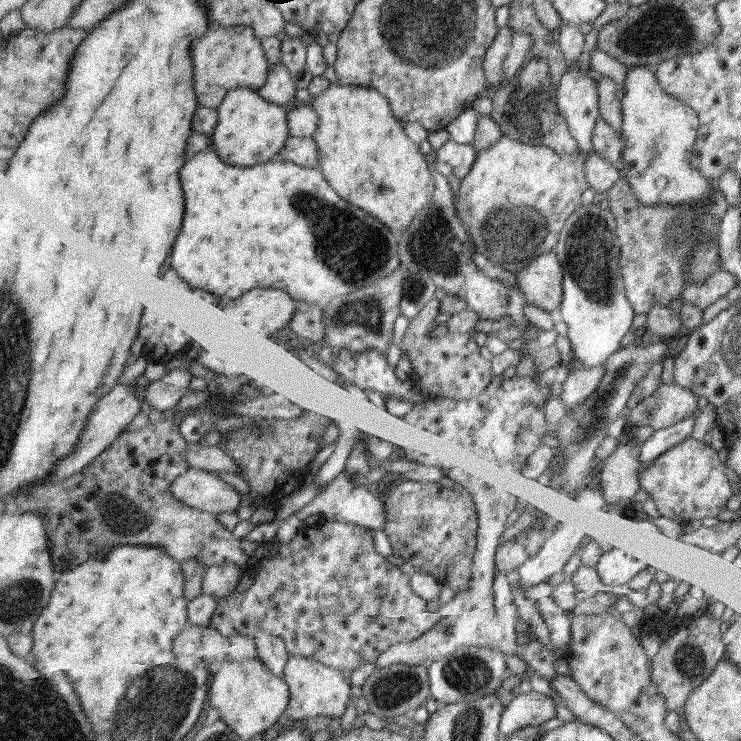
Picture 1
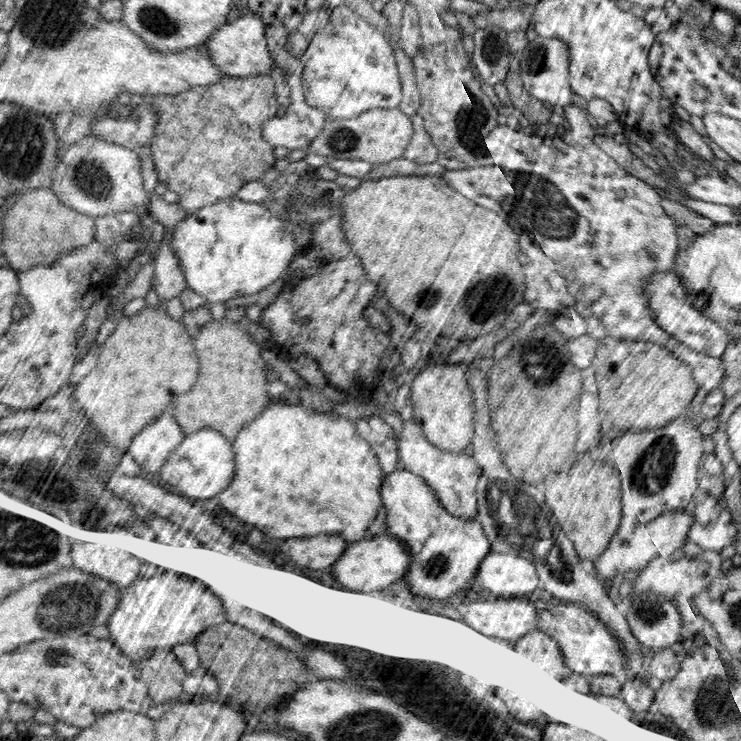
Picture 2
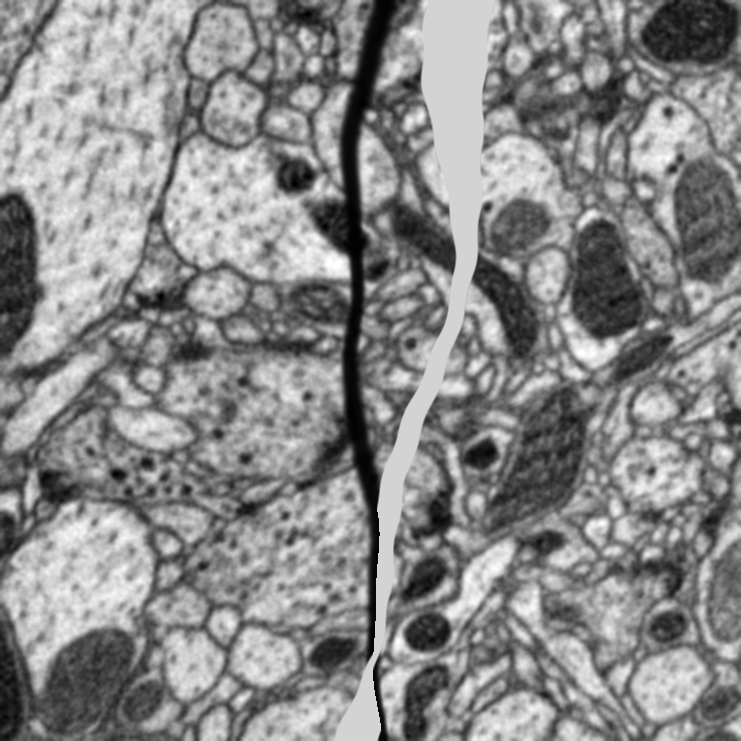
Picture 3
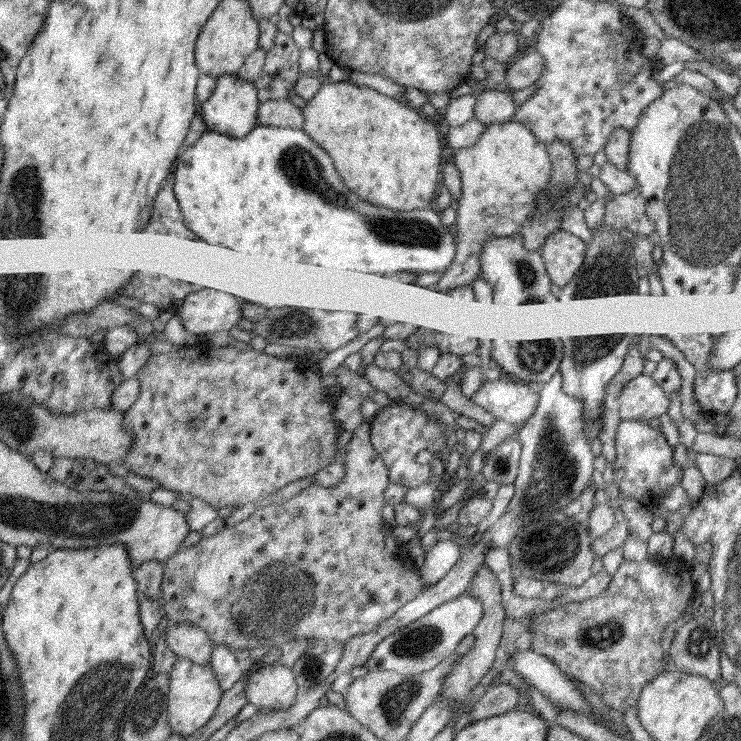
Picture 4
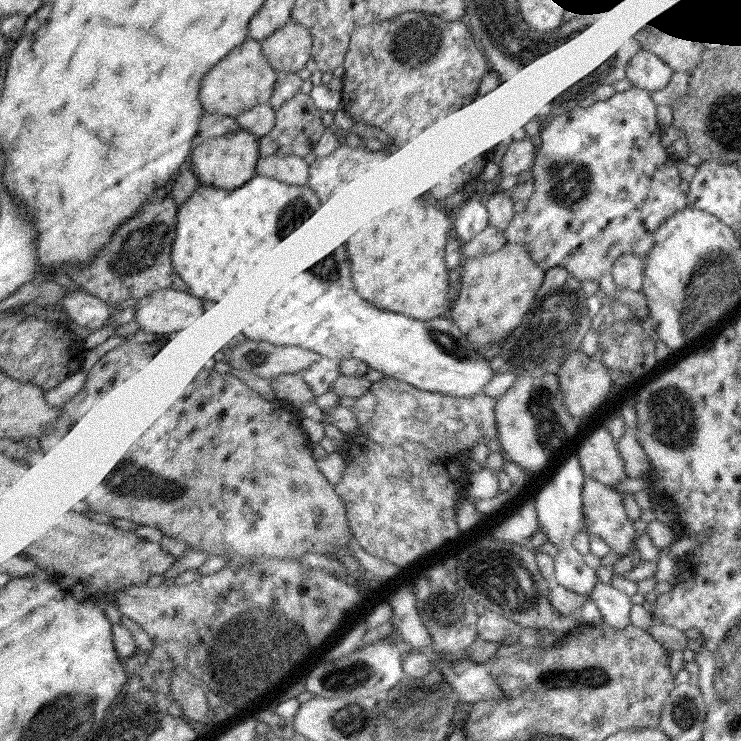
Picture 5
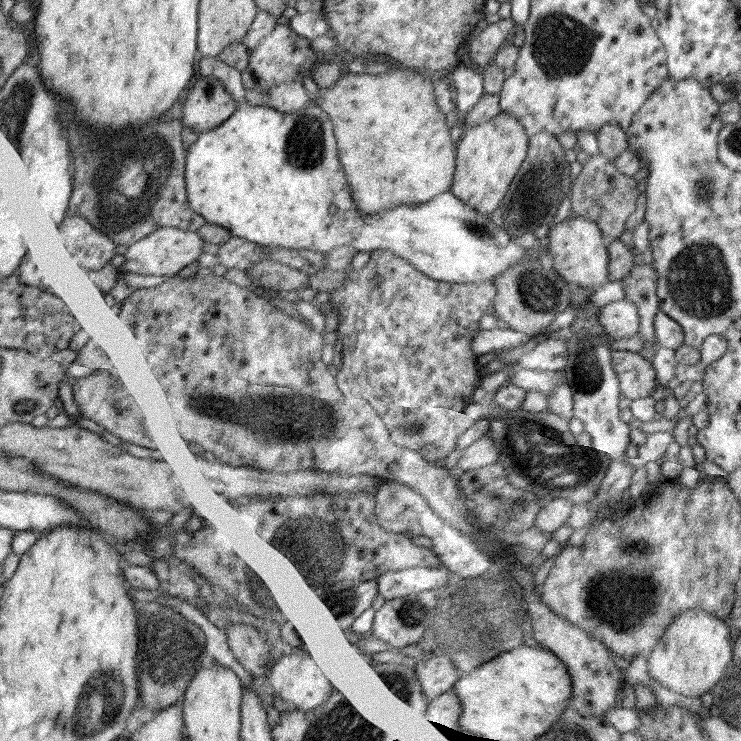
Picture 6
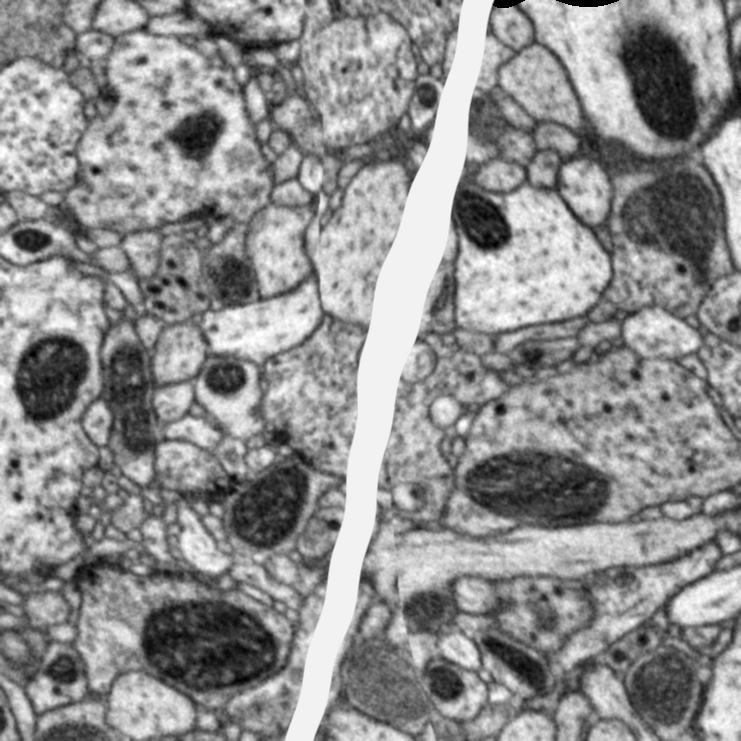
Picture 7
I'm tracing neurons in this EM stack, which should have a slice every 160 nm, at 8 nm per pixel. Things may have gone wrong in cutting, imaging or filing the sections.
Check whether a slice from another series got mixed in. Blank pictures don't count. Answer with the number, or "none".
2

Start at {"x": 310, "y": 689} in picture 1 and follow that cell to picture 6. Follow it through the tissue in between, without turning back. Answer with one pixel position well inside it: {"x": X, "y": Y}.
{"x": 297, "y": 679}

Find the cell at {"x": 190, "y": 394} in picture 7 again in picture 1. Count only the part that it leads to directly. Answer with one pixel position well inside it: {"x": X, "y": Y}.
{"x": 669, "y": 404}

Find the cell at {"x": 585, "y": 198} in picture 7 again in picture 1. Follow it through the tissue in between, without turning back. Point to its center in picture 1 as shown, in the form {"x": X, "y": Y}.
{"x": 251, "y": 131}

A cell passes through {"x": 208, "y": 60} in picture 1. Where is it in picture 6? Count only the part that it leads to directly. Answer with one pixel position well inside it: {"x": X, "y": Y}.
{"x": 226, "y": 15}

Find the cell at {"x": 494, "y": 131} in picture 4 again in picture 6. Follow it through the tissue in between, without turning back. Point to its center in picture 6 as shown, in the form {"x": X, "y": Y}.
{"x": 488, "y": 158}

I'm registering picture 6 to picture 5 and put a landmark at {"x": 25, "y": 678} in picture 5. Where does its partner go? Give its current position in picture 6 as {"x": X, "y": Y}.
{"x": 65, "y": 628}

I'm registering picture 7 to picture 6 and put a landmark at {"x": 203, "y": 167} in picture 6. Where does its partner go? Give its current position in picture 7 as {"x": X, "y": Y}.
{"x": 597, "y": 247}

